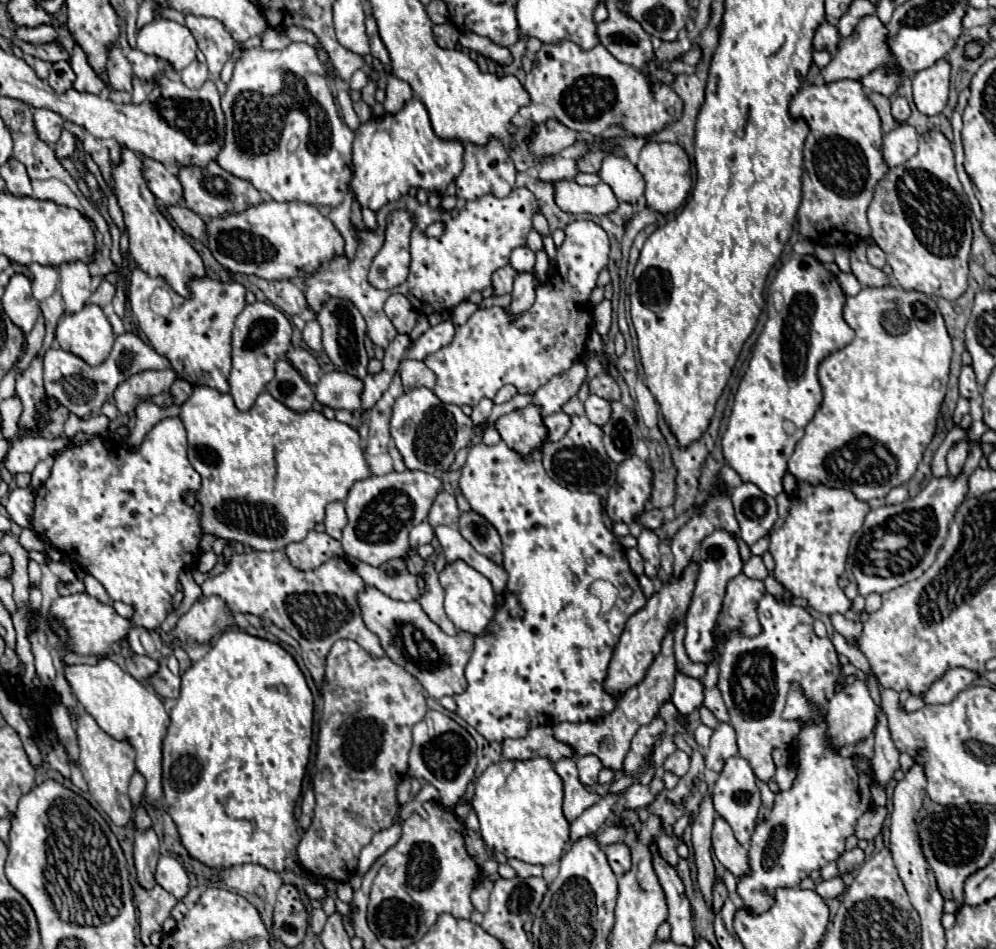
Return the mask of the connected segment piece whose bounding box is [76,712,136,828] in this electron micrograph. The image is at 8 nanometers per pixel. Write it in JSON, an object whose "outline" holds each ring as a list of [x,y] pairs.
{"outline":[[[82,712],[80,714],[80,724],[78,724],[78,744],[80,744],[80,768],[84,774],[84,780],[88,782],[90,794],[98,802],[98,806],[110,816],[110,820],[116,826],[130,826],[132,816],[134,816],[134,806],[128,796],[128,784],[134,774],[134,760],[136,752],[128,742],[118,742],[110,738],[90,714]]]}

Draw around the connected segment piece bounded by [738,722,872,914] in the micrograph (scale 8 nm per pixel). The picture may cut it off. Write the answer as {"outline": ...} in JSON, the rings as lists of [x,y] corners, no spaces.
{"outline":[[[826,724],[802,728],[794,746],[806,746],[806,756],[796,760],[800,780],[788,792],[776,794],[776,806],[768,820],[756,826],[750,846],[750,872],[738,878],[738,896],[752,914],[766,912],[774,904],[776,888],[798,888],[812,870],[838,860],[844,854],[844,840],[854,834],[854,822],[862,816],[870,800],[870,768],[866,760],[840,758],[824,744]]]}

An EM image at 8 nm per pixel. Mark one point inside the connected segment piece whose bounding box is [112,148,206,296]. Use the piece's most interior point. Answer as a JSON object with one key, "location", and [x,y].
{"location":[156,248]}

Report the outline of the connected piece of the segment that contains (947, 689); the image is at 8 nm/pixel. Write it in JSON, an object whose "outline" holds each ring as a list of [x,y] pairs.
{"outline":[[[952,668],[930,686],[930,690],[922,696],[922,700],[926,704],[948,704],[958,692],[968,688],[976,678],[980,678],[976,672],[970,672],[966,668]]]}

